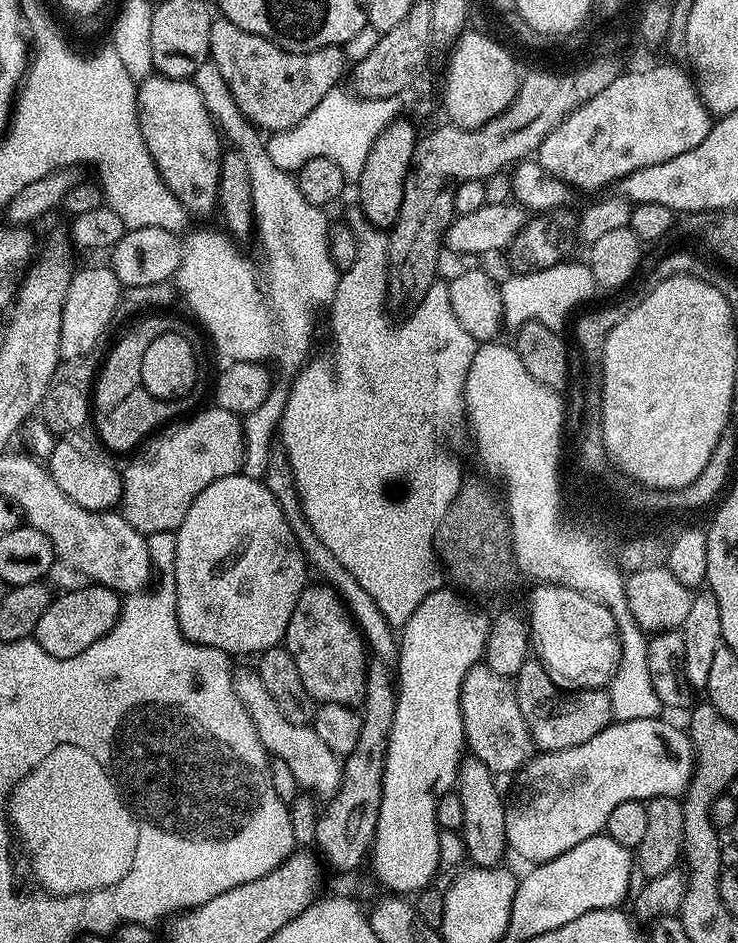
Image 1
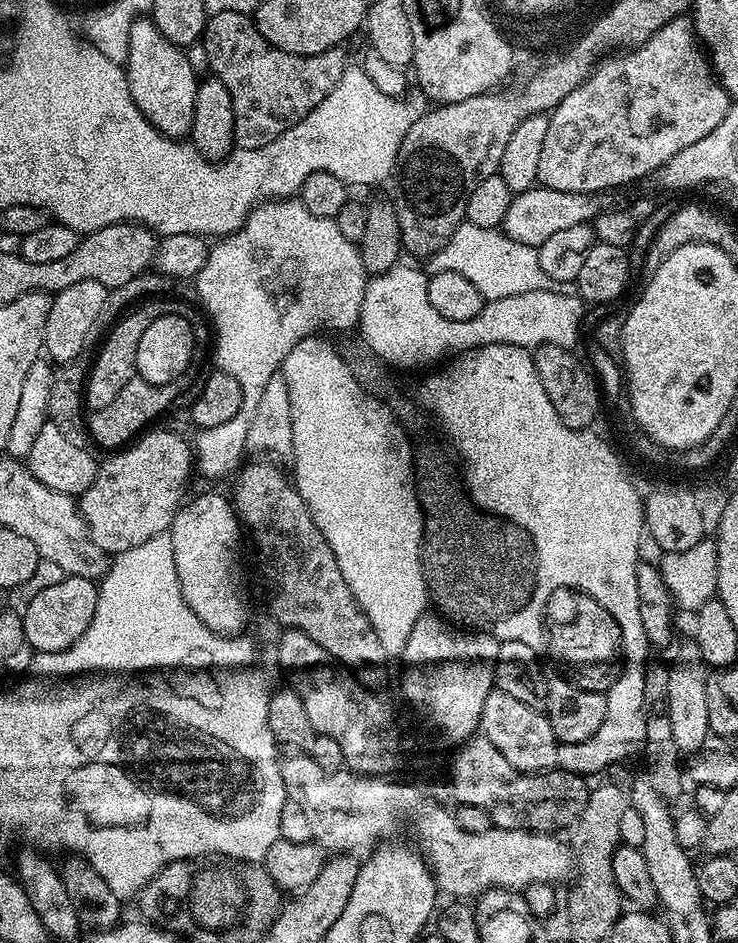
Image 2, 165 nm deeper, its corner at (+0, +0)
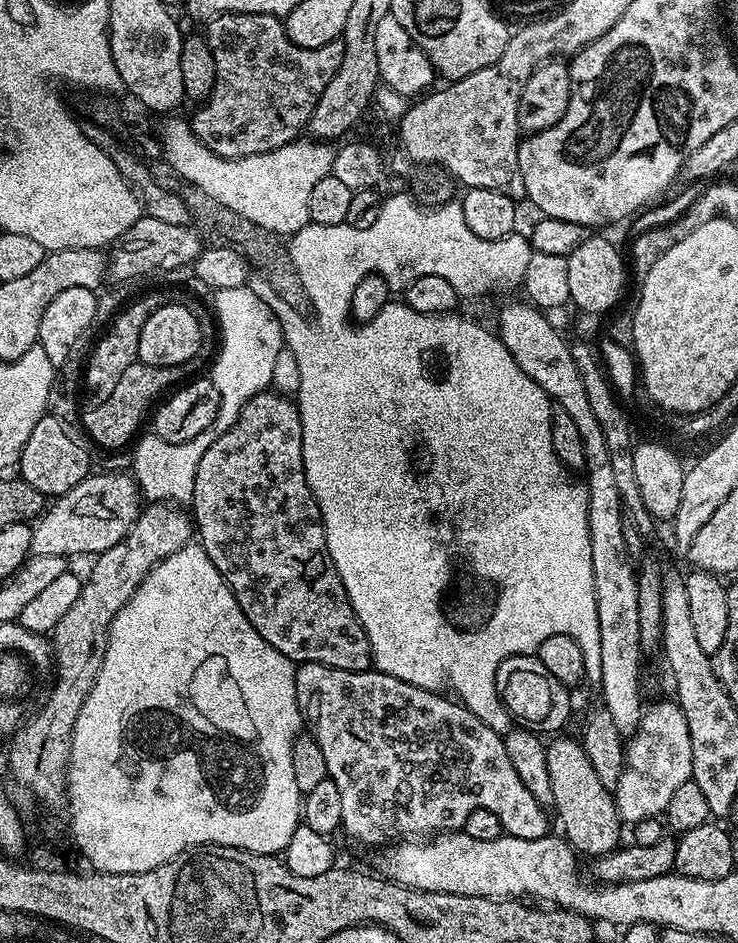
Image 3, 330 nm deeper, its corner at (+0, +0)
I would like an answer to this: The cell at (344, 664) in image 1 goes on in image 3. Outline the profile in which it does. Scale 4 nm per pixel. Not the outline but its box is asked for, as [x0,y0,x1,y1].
[296,662,549,846]

